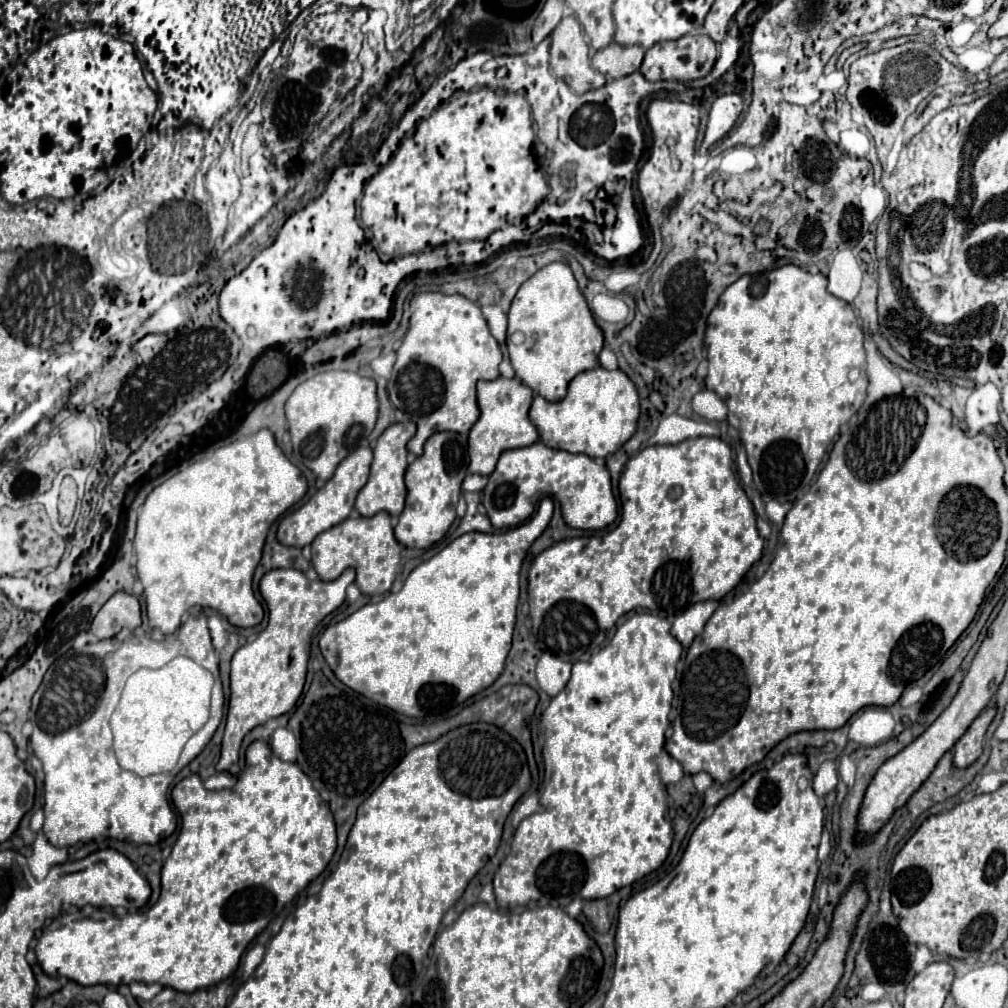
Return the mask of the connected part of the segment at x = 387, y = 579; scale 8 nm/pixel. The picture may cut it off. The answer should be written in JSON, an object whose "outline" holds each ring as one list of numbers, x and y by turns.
{"outline":[[378,512,370,518,346,518,342,524,318,534,312,542,312,564,322,580,336,580,346,568,356,570,356,586,368,594,384,594,400,572,400,544,394,538,392,518]]}

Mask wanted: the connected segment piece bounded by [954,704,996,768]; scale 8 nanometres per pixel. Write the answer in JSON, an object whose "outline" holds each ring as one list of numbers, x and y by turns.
{"outline":[[996,704,982,710,974,718,974,722,968,726,964,736,956,742,956,750,954,750,954,766,956,768,966,768,980,756,984,734,988,730,990,722,994,720,994,714,996,714]]}

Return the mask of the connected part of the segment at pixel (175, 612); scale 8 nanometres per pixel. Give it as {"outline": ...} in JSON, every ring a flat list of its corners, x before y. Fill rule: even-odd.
{"outline":[[260,430,252,436,246,436,242,440,236,440,232,442,230,446,224,446,224,448,218,448,210,458,206,460,200,460,192,466,188,466,186,470,178,472,176,476,168,478,164,484,160,484,158,488,154,488,146,502,142,504,140,508,140,514,138,514,138,528,136,528,136,538,134,538,134,550,136,550,136,570,138,570,138,578,144,586,144,596,146,596,146,612,148,612,148,622,152,628,158,628,162,634,174,634,180,626,180,620,184,616,184,612,196,604,200,606,210,606,214,610,218,610,220,614,224,614,228,618,230,624,234,626,242,626,242,628,248,628,248,626,256,626,262,622,262,616,264,616,264,608,262,604,254,598,254,590,252,590,252,576,254,576,254,570,262,558,262,548,264,548,264,542,266,542,266,536,268,536,268,530,270,526,288,510,292,508,302,496,306,494,306,480,302,476,302,472,284,456,284,452,280,450,280,446,276,444,276,438,270,430]]}

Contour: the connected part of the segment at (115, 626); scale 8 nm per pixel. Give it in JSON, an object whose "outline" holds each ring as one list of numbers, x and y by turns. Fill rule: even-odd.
{"outline":[[118,592,114,594,96,614,96,618,92,620,90,632,98,638,98,640,106,640,116,636,122,628,138,628,142,622,140,616,140,602,136,596,132,594,124,594]]}

